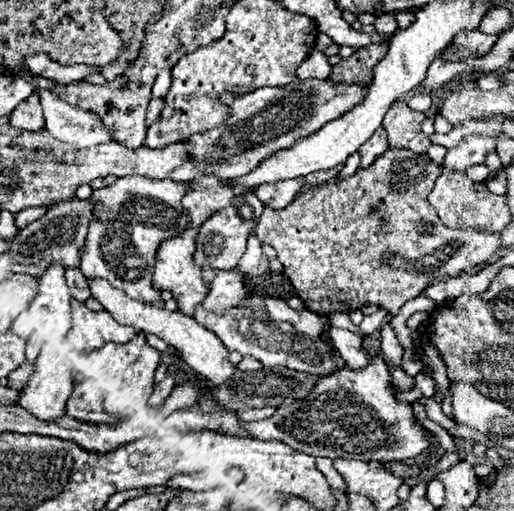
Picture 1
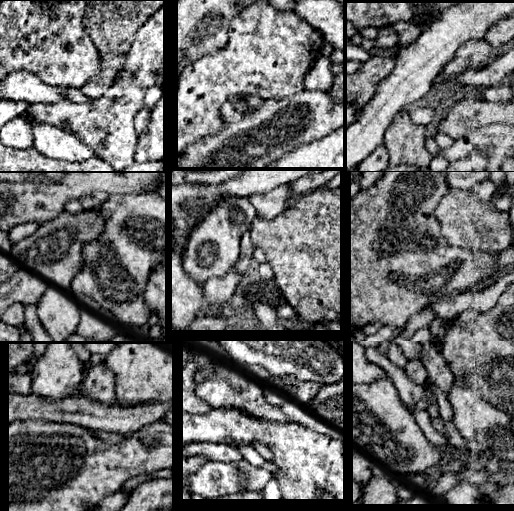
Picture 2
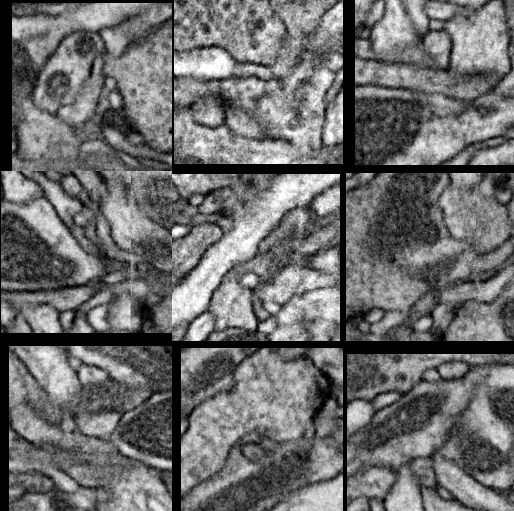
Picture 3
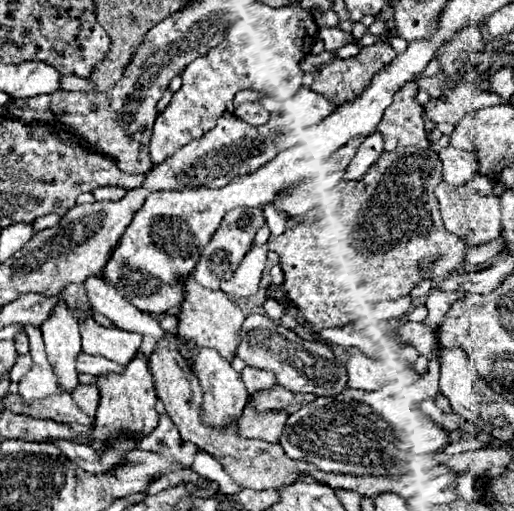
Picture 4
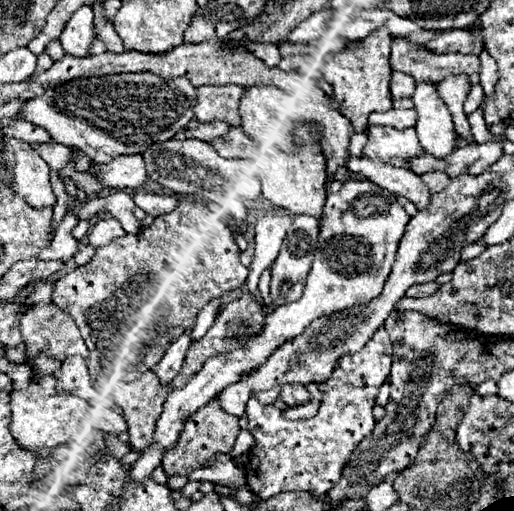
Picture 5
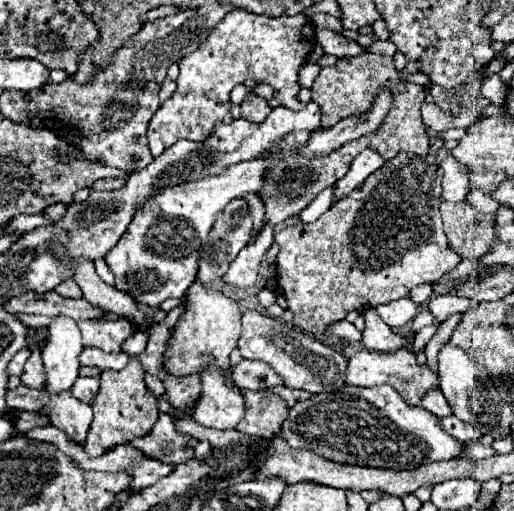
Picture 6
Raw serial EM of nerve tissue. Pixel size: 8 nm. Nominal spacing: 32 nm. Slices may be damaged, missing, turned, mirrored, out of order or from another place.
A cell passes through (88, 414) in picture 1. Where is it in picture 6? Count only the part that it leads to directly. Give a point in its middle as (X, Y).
(85, 389)

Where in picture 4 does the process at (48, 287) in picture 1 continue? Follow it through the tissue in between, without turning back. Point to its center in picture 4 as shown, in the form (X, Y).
(62, 335)

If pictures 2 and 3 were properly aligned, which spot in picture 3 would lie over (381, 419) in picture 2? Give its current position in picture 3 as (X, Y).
(37, 235)

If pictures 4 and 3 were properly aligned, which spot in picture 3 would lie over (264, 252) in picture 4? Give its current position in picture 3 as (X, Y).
(102, 77)

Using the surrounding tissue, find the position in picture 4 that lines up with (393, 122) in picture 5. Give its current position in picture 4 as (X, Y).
(103, 362)

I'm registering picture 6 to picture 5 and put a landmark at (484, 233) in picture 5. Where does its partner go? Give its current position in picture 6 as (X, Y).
(34, 228)

